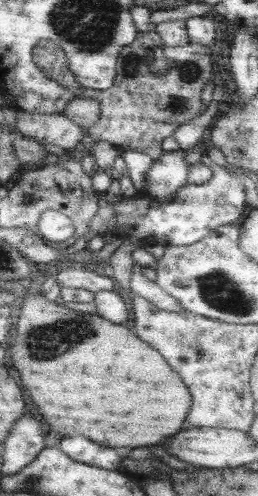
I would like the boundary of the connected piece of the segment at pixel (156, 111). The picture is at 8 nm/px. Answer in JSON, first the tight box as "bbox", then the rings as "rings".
{"bbox":[32,29,220,161],"rings":[[[156,29],[140,35],[134,45],[122,51],[118,63],[118,77],[114,85],[106,91],[92,91],[80,87],[74,81],[66,53],[52,41],[42,41],[36,49],[32,49],[32,59],[38,69],[50,77],[50,81],[58,81],[62,89],[66,89],[74,97],[94,99],[102,103],[102,117],[100,121],[90,127],[86,133],[98,143],[106,141],[118,145],[122,151],[140,151],[150,155],[154,161],[164,155],[162,141],[174,135],[184,123],[198,119],[206,105],[202,103],[202,91],[210,77],[220,77],[216,65],[212,63],[210,47],[188,43],[184,47],[174,47],[162,43]]]}

